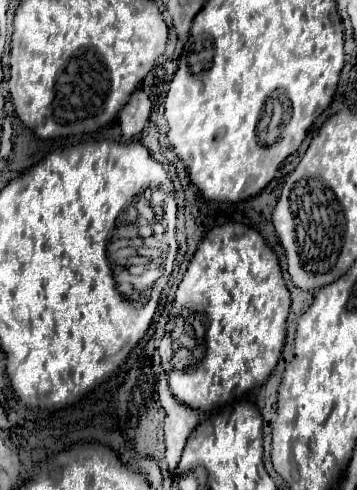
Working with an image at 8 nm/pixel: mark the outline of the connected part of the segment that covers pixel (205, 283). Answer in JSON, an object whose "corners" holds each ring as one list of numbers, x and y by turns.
{"corners":[[228,226,228,228,222,228,220,234,216,234,216,230,212,234,208,234,204,238,204,242,198,246,194,258,190,260,190,266,178,286,178,292,176,292,176,298,174,298,174,304,172,304,172,310,170,310,170,320,166,324,166,334,160,342,160,360,162,360,162,366,168,374,168,384,170,384,170,390,172,394,176,396,176,400,180,400,182,404,194,408,194,410,214,410,218,406,224,406,228,402,234,402,238,400,240,396,244,396,248,390,256,388,256,386,262,386,268,376,272,374,272,370,276,368,278,360,280,360,280,354,282,354,282,346,284,346,284,338,286,338,286,318,288,318,288,312,290,312,290,292,288,288,284,286,284,278,282,278,282,270,280,270,280,264,278,264,278,258,276,254,266,246,264,238,254,232,254,230,244,230,242,226]]}

